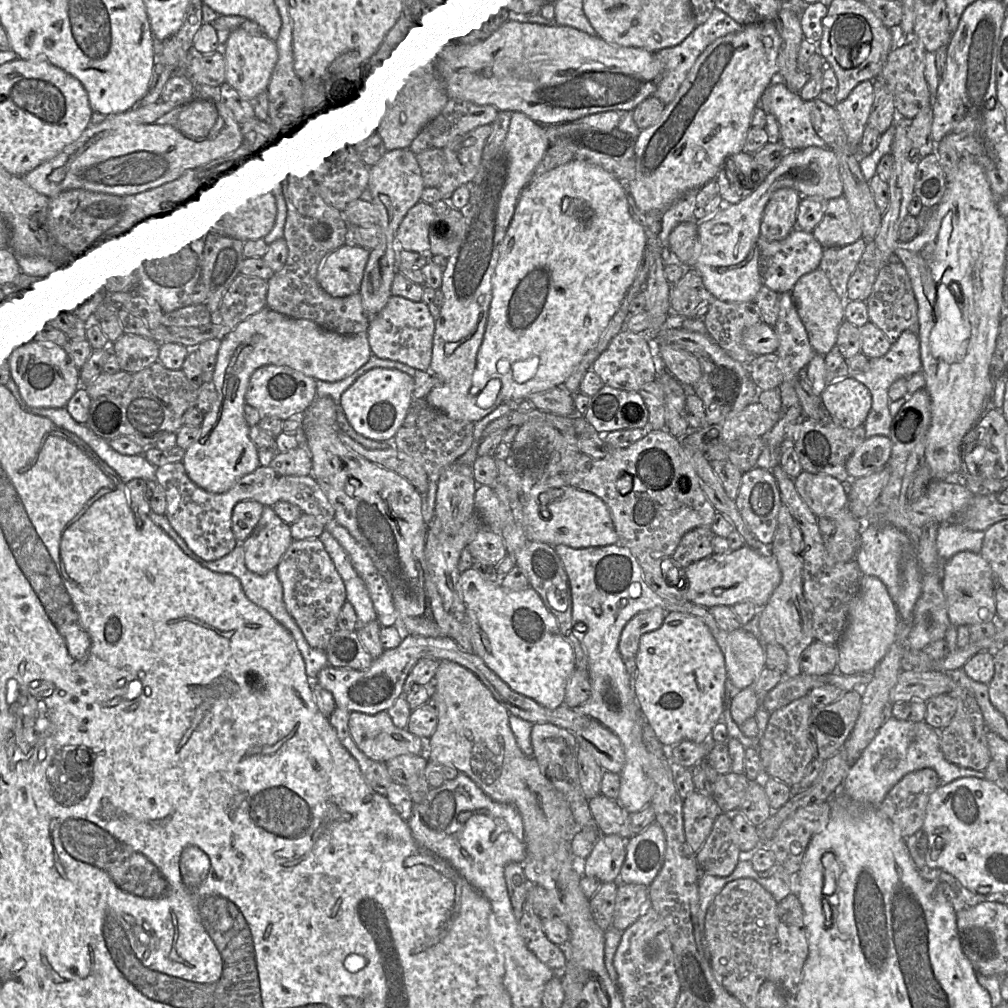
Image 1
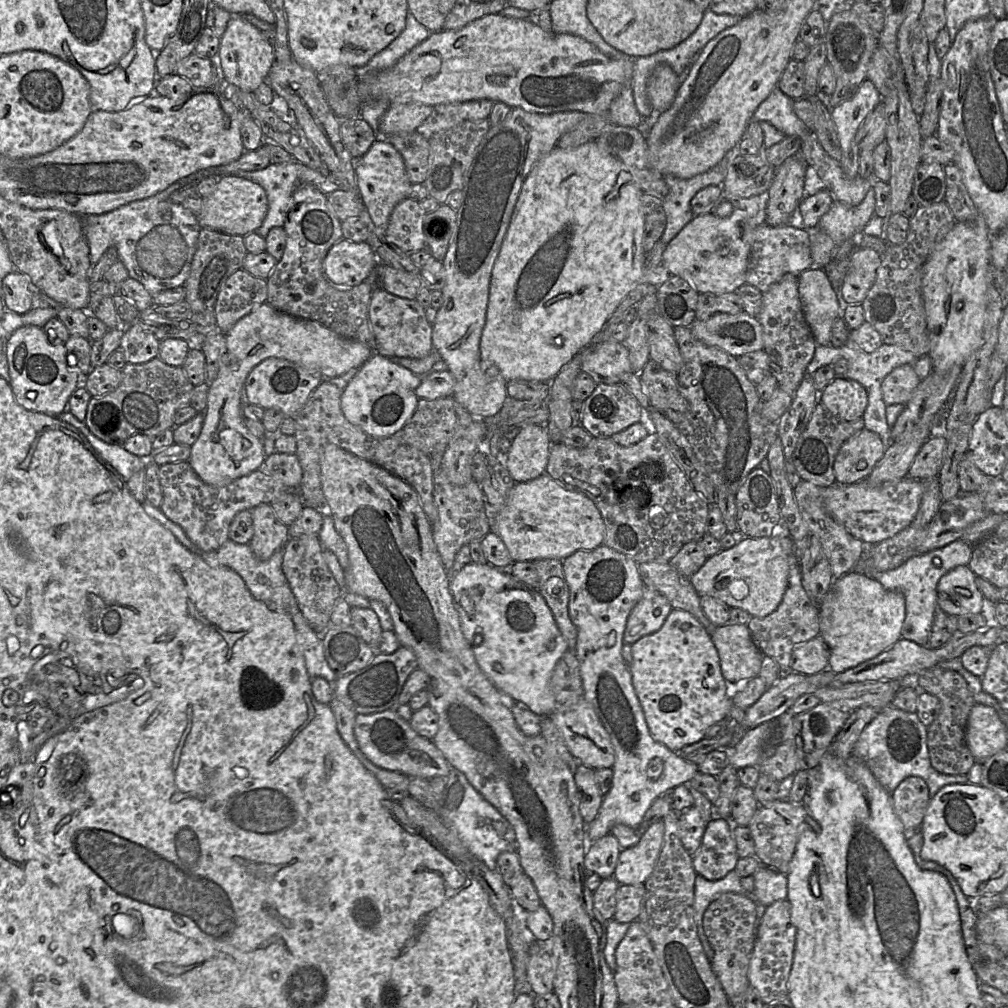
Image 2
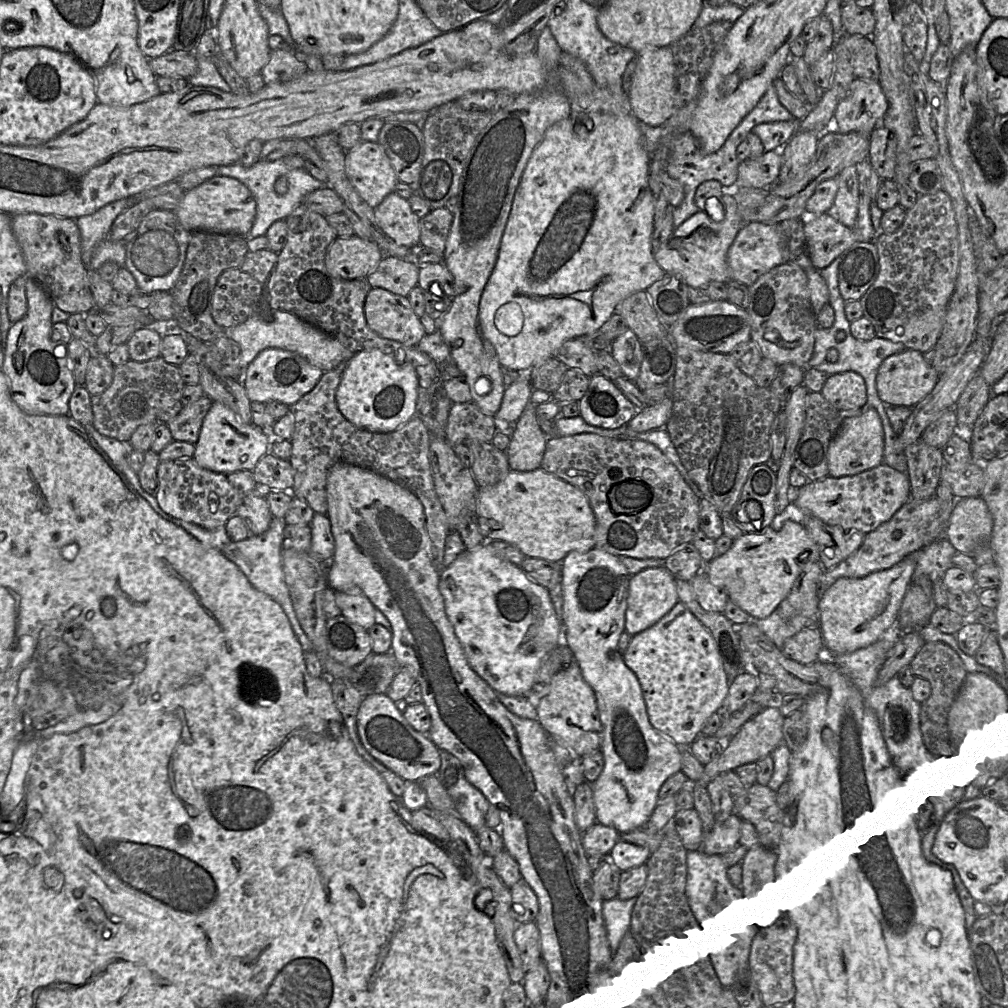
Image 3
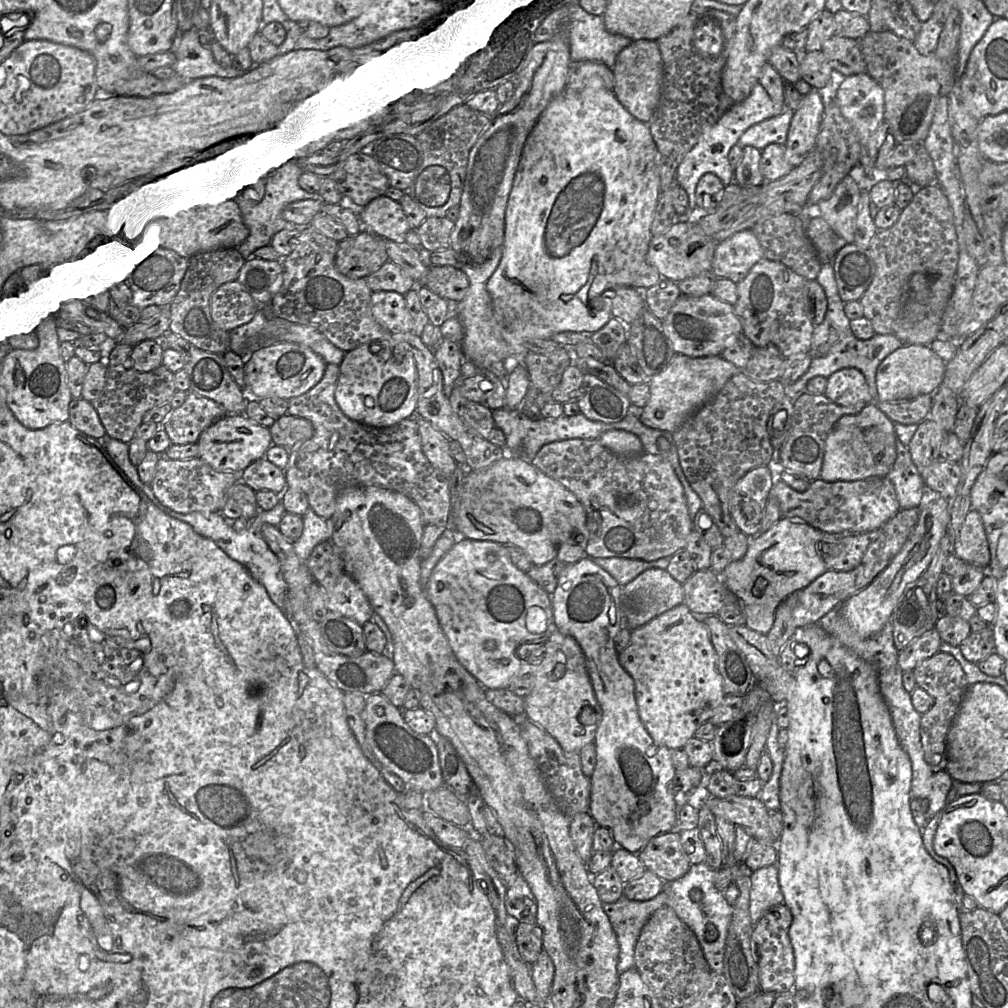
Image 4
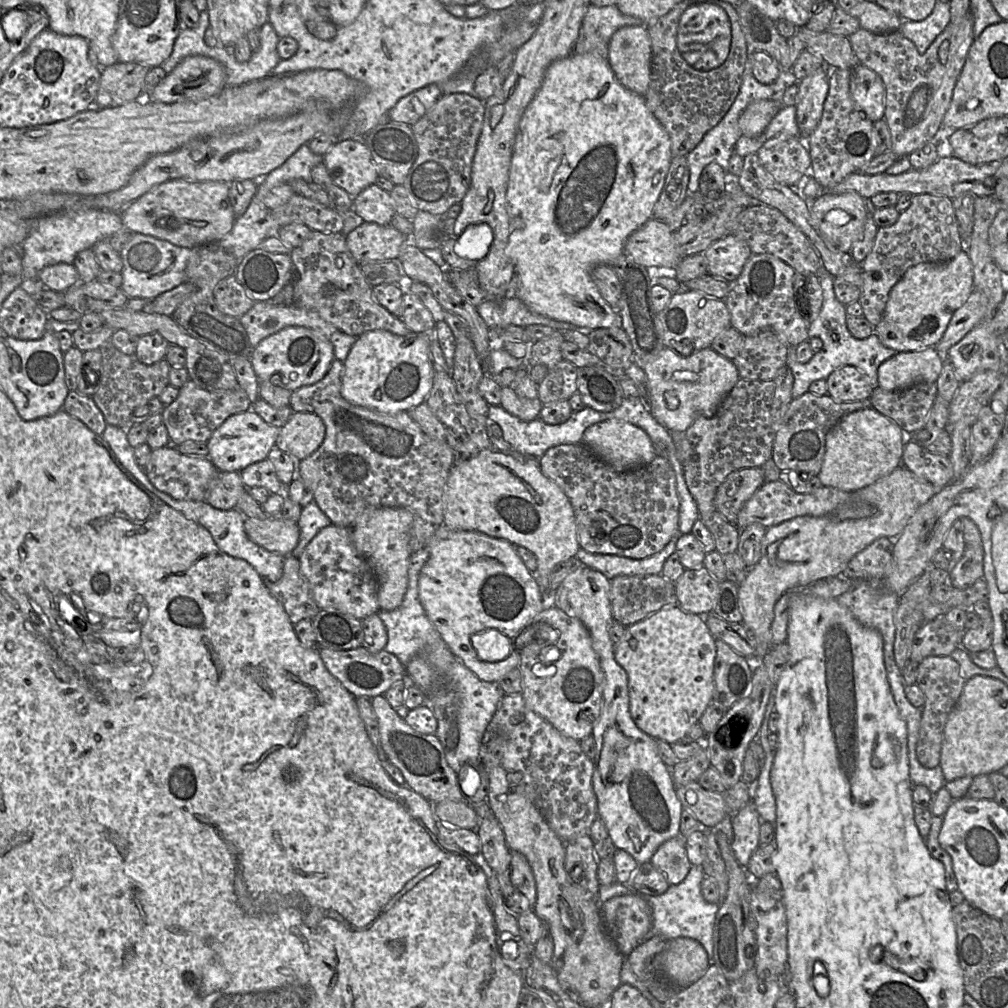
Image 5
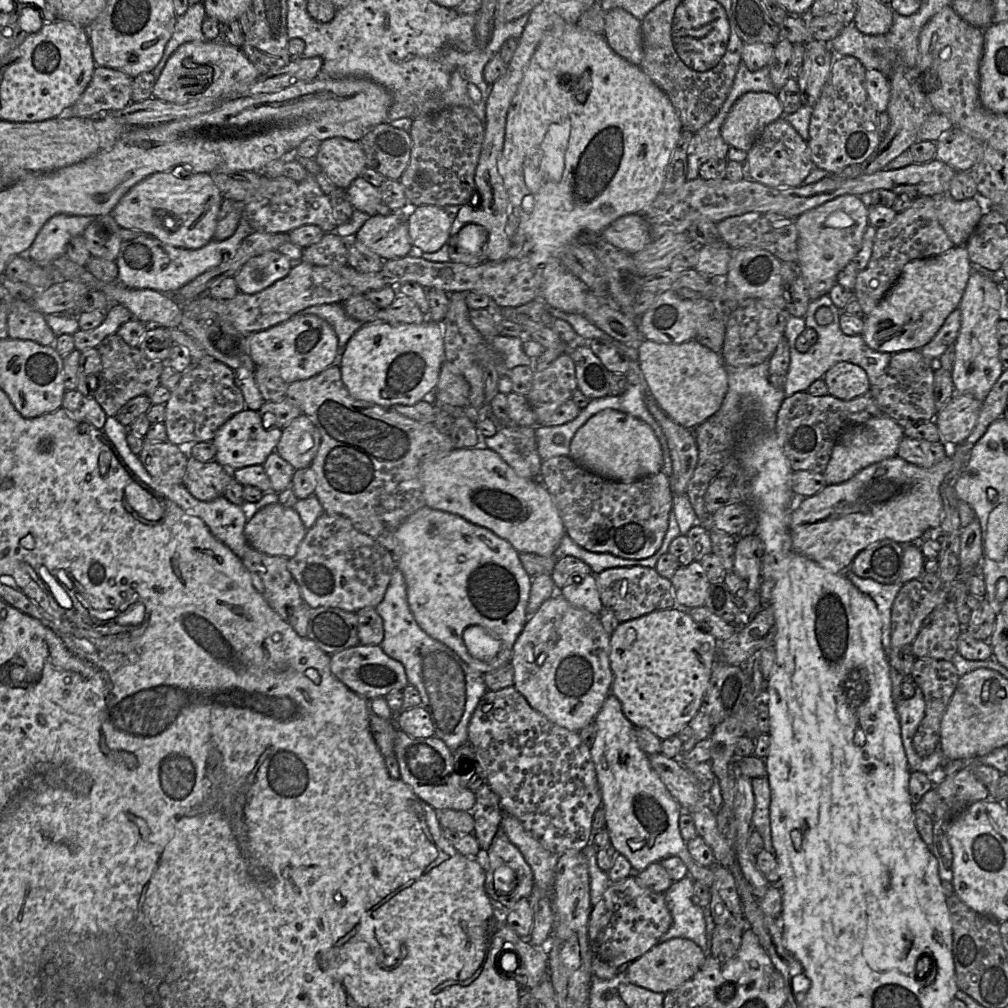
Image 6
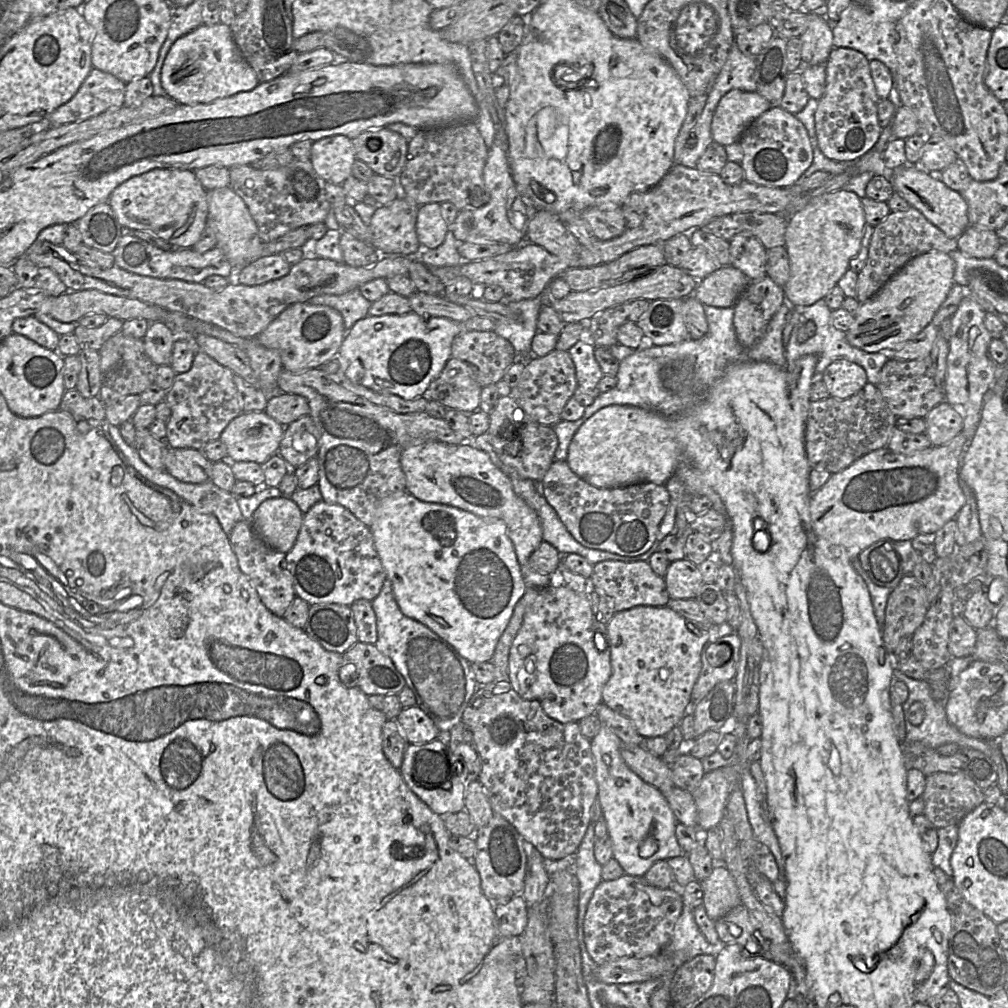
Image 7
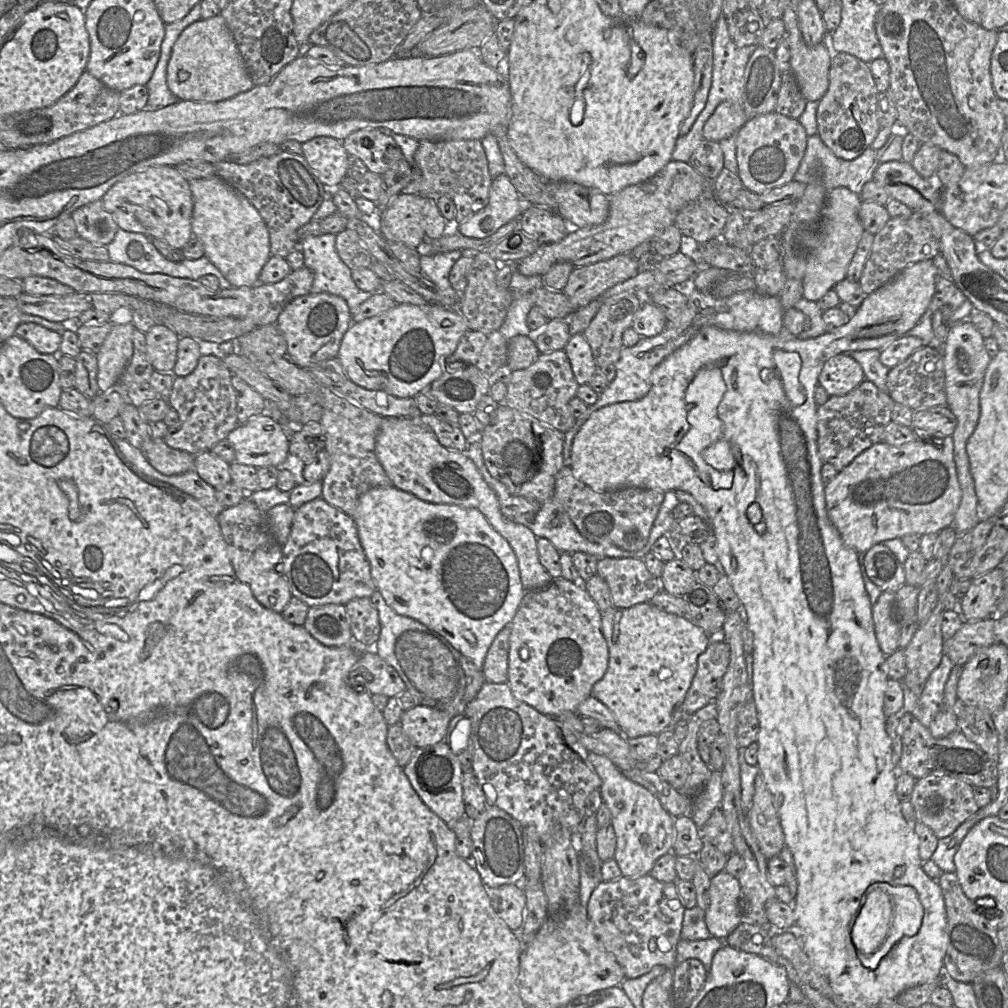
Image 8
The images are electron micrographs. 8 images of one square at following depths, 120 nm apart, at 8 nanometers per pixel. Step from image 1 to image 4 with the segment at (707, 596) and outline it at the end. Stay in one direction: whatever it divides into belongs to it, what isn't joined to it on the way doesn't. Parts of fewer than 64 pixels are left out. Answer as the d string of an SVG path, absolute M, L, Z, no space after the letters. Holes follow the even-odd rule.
M781 518L767 531L750 537L744 557L731 561L720 574L726 588L742 601L745 625L767 635L773 626L778 605L787 596L807 587L829 570L820 552L821 542L834 542L845 535L848 534L828 534L800 518Z

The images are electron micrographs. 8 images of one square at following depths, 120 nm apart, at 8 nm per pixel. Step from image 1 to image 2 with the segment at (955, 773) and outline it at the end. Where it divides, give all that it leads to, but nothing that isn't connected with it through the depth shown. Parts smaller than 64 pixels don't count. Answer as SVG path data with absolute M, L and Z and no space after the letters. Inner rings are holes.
M892 707L880 710L866 725L856 742L853 755L861 760L872 772L884 789L892 793L906 778L922 778L929 789L930 799L948 784L966 784L966 775L946 775L933 768L927 745L927 727L916 713L909 713Z

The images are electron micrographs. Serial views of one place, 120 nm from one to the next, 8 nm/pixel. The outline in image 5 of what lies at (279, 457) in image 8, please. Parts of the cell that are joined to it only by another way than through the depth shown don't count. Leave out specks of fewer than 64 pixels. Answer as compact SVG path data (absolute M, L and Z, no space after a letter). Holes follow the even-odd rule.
M246 411L228 417L207 441L208 459L221 472L240 472L247 466L268 457L275 445L280 428L267 424L254 411Z

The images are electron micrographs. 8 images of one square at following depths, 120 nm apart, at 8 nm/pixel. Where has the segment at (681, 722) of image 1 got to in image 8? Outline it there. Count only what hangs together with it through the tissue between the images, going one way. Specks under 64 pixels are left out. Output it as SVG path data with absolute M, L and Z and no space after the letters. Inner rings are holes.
M649 602L639 603L629 608L612 607L601 613L602 633L608 646L608 667L604 676L593 685L591 695L601 701L614 714L619 726L619 732L626 738L654 734L658 735L667 728L674 728L674 713L679 709L685 699L698 667L698 657L709 645L709 634L694 625L685 617L667 613Z

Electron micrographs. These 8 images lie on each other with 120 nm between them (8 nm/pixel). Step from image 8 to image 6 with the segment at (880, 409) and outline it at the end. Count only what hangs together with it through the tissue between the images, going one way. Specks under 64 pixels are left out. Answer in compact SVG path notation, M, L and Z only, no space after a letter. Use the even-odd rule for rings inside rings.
M808 391L797 392L781 403L775 433L793 472L806 470L823 473L842 432L850 425L862 424L881 414L883 413L870 391L849 401L840 400L830 394L814 396Z

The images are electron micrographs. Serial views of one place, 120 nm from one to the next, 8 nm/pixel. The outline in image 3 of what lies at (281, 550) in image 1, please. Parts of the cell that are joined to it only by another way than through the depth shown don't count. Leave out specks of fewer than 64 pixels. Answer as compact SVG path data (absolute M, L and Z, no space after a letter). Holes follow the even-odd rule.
M258 487L256 492L247 495L236 510L236 515L245 521L252 535L266 532L273 519L263 490L265 488Z

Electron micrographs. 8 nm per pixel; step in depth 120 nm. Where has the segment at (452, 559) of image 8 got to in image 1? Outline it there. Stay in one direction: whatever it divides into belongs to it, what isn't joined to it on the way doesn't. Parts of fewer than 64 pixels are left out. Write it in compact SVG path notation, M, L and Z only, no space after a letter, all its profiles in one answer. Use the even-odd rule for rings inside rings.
M473 567L461 573L459 587L470 621L473 653L513 691L548 709L564 705L566 683L576 668L574 652L571 644L562 637L556 617L545 606L539 594L531 586L520 591L507 590L499 583L484 580Z

